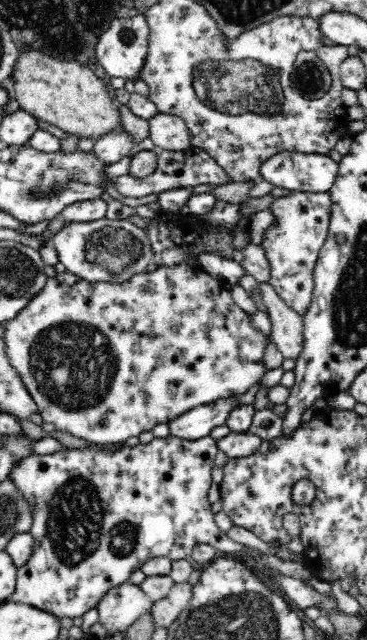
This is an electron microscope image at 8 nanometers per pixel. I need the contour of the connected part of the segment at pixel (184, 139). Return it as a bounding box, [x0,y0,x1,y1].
[149,113,191,151]

